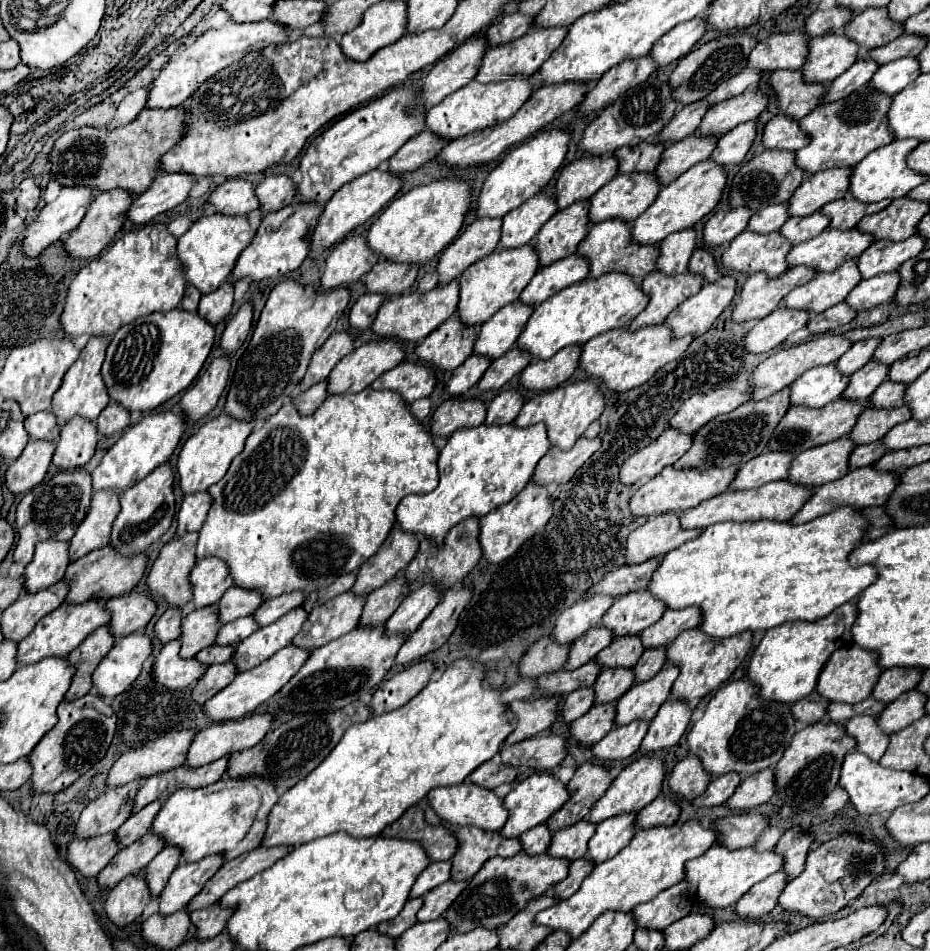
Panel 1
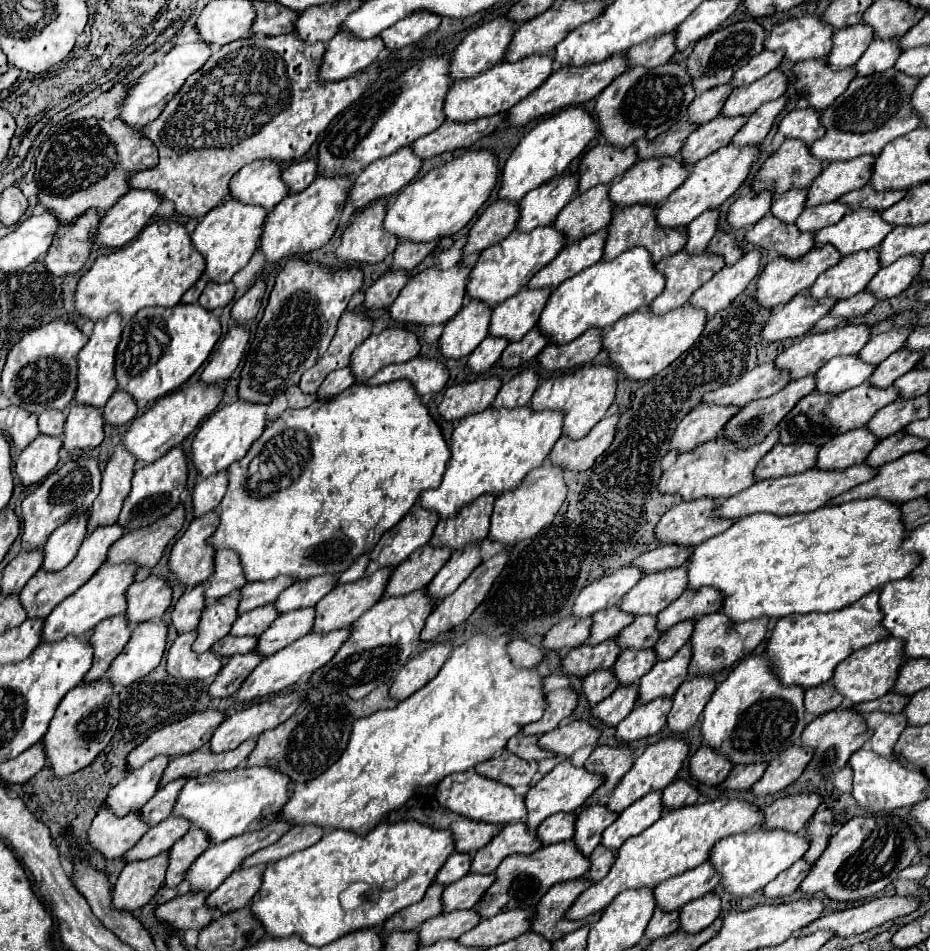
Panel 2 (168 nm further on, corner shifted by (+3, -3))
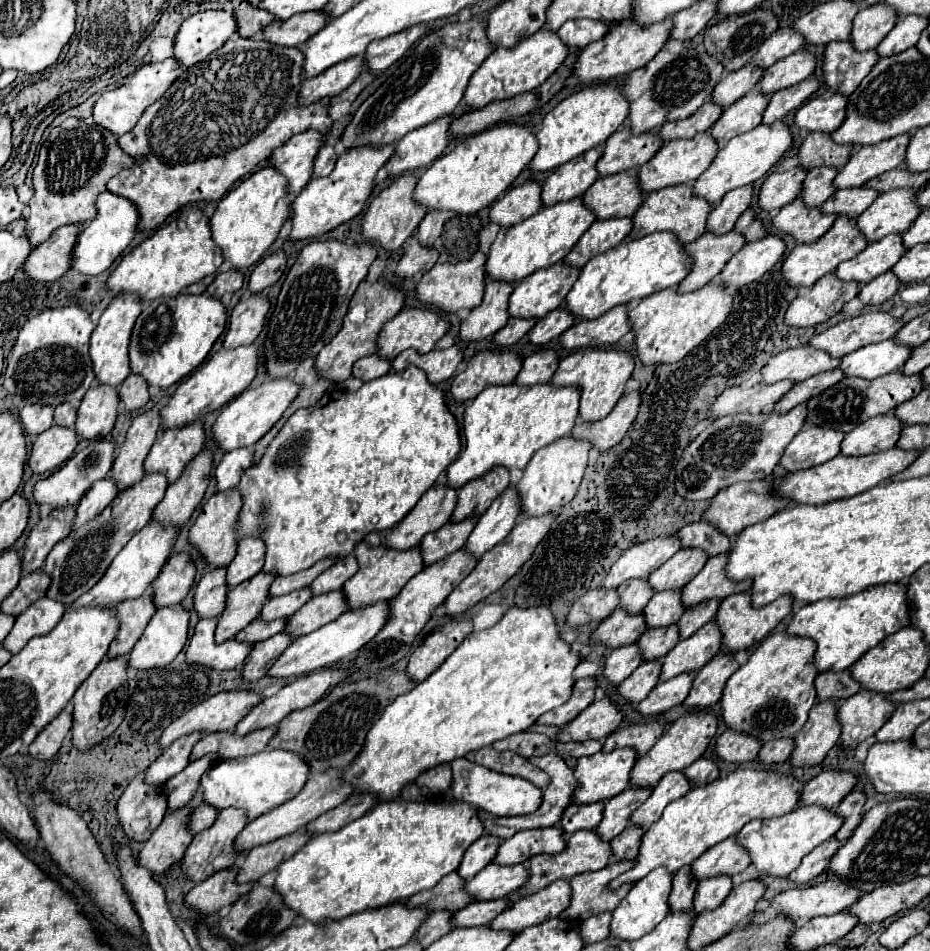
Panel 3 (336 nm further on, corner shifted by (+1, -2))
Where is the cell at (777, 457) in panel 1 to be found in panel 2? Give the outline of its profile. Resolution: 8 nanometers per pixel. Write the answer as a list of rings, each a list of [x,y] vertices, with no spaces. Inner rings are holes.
[[[802,442],[802,444],[776,444],[756,466],[756,480],[780,478],[790,474],[800,474],[816,466],[820,446]]]

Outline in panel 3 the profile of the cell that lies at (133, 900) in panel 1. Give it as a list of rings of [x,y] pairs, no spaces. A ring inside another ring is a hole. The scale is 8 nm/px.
[[[190,809],[170,811],[162,825],[144,843],[138,855],[138,865],[146,867],[150,873],[162,875],[170,865],[184,857],[186,847],[192,841],[192,833],[186,829],[186,817]]]

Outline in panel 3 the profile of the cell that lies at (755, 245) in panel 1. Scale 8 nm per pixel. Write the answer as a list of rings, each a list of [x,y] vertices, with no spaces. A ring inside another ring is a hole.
[[[794,199],[772,219],[772,227],[794,237],[798,243],[814,243],[832,227],[834,219],[836,215],[822,215],[818,209],[804,207],[802,199]]]

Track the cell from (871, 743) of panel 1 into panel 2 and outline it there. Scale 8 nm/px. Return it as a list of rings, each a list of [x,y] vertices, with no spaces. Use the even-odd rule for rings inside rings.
[[[872,712],[866,716],[868,728],[872,730],[870,750],[882,756],[890,756],[894,752],[894,744],[898,742],[900,732],[908,726],[908,718],[904,712],[888,714],[888,712]]]

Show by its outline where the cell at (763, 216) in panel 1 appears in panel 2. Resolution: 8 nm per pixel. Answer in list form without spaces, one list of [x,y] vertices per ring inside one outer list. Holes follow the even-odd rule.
[[[798,188],[798,190],[788,190],[784,192],[774,204],[772,204],[772,210],[770,214],[776,216],[776,218],[782,218],[784,222],[788,224],[794,224],[800,216],[800,212],[804,210],[806,206],[806,194],[808,194],[808,188]]]

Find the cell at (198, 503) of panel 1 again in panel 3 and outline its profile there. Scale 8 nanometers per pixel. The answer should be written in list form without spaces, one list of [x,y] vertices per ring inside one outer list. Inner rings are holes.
[[[234,449],[226,453],[220,461],[220,465],[214,471],[216,479],[216,491],[224,493],[238,485],[242,473],[252,465],[252,451],[250,449]]]

